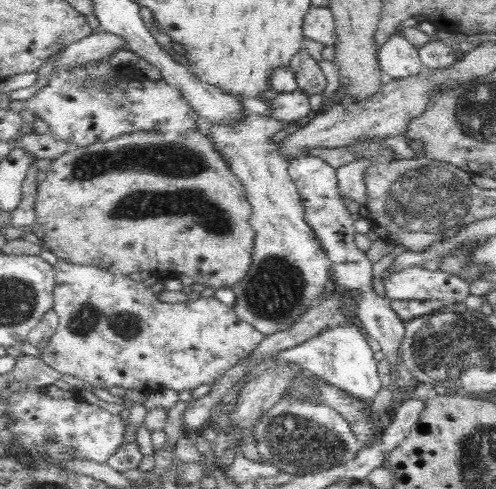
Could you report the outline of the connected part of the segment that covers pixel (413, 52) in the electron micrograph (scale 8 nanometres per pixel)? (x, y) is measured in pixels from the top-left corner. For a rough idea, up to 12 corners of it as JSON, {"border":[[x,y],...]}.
{"border":[[399,31],[379,48],[381,72],[393,79],[423,69],[417,46]]}

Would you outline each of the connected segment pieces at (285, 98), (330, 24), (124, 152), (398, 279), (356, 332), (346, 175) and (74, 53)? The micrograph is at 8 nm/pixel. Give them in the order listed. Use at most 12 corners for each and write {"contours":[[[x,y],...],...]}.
{"contours":[[[298,89],[270,102],[272,118],[284,124],[311,116],[308,96]],[[314,6],[303,20],[306,38],[335,44],[335,20],[328,6]],[[198,130],[71,147],[31,232],[58,259],[233,289],[246,188]],[[414,266],[382,279],[388,300],[464,303],[470,282]],[[348,320],[276,352],[371,407],[374,352]],[[358,159],[337,168],[339,194],[364,210],[364,172]],[[105,31],[60,49],[56,65],[63,71],[101,61],[128,50],[121,36]]]}

